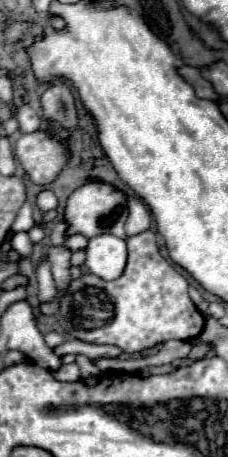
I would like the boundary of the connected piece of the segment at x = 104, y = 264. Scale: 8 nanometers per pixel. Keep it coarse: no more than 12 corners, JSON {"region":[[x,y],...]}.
{"region":[[104,233],[86,247],[86,269],[118,279],[126,267],[126,241]]}

